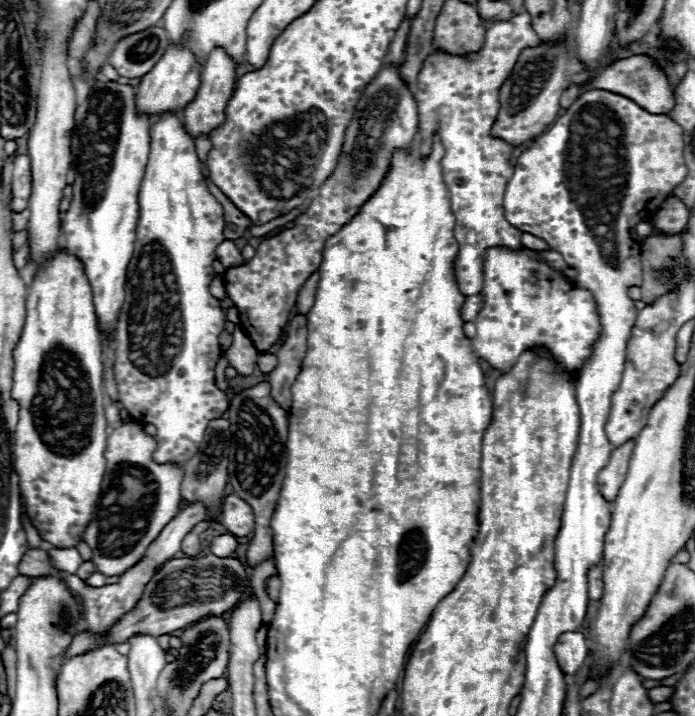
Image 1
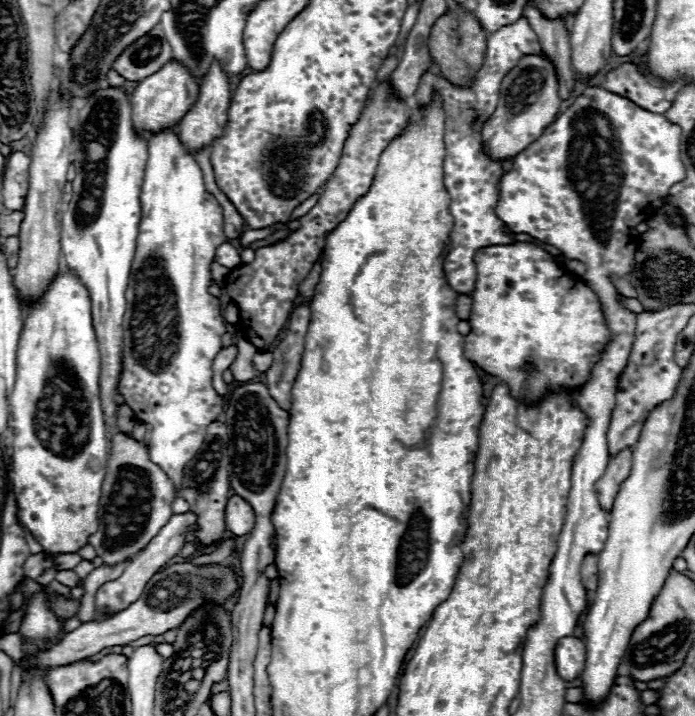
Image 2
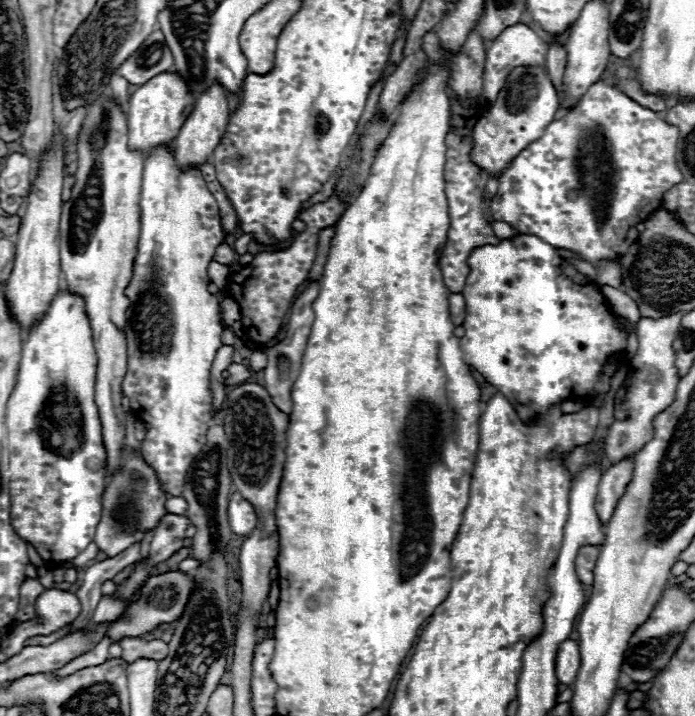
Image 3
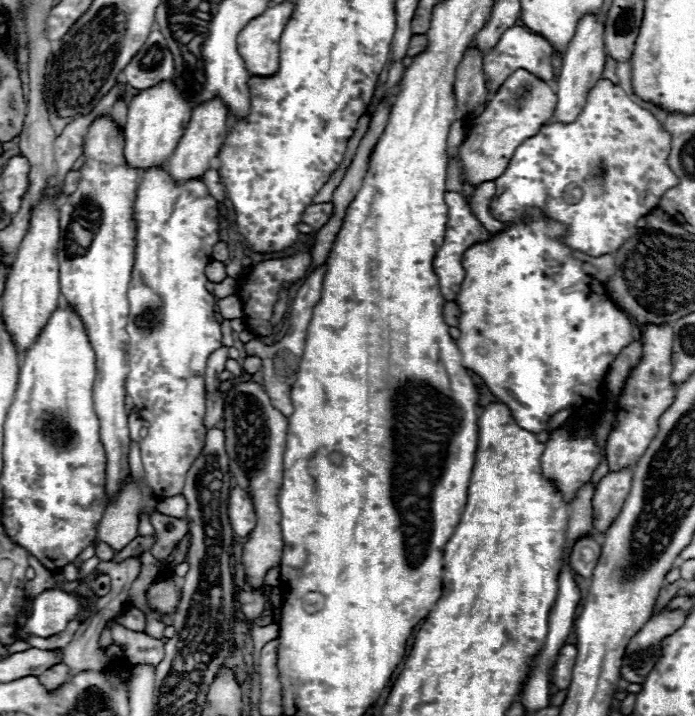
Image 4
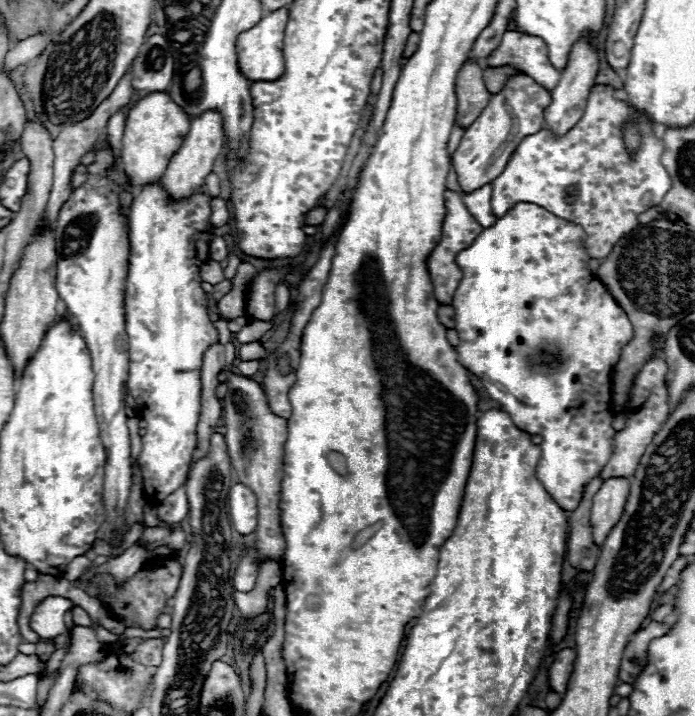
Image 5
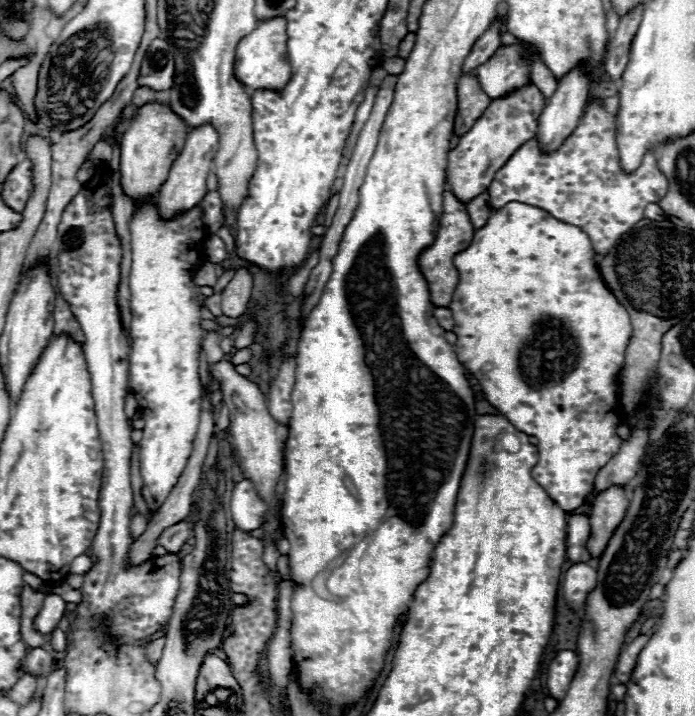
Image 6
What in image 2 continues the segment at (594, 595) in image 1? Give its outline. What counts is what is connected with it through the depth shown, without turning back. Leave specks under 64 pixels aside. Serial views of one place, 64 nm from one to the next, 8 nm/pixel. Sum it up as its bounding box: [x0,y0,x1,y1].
[580,556,598,592]

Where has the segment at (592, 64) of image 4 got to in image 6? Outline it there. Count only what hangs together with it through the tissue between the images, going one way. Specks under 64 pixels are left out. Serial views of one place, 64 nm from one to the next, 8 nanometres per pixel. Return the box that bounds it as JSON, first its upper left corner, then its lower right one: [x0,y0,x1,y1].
[538,66,590,152]

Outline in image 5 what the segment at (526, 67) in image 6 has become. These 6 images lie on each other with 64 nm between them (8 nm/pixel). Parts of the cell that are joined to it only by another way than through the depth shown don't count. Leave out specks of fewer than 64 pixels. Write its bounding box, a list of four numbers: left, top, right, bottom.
[484,66,518,94]

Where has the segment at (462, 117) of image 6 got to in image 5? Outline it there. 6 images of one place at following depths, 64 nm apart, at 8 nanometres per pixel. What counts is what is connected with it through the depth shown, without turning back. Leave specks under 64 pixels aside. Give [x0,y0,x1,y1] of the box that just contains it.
[456,60,492,128]

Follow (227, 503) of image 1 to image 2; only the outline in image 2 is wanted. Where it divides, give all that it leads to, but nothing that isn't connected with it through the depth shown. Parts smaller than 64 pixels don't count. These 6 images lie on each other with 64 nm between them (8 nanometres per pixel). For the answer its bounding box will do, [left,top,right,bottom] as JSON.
[226,494,256,536]

